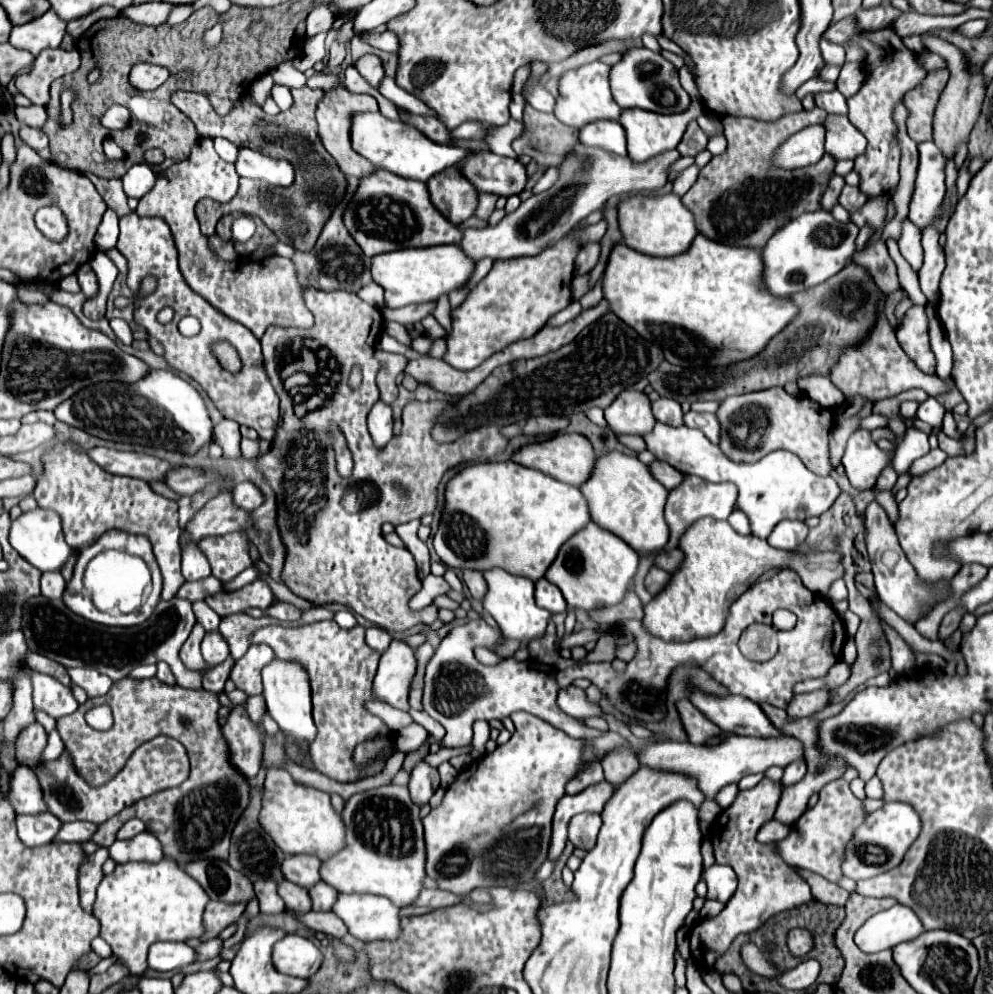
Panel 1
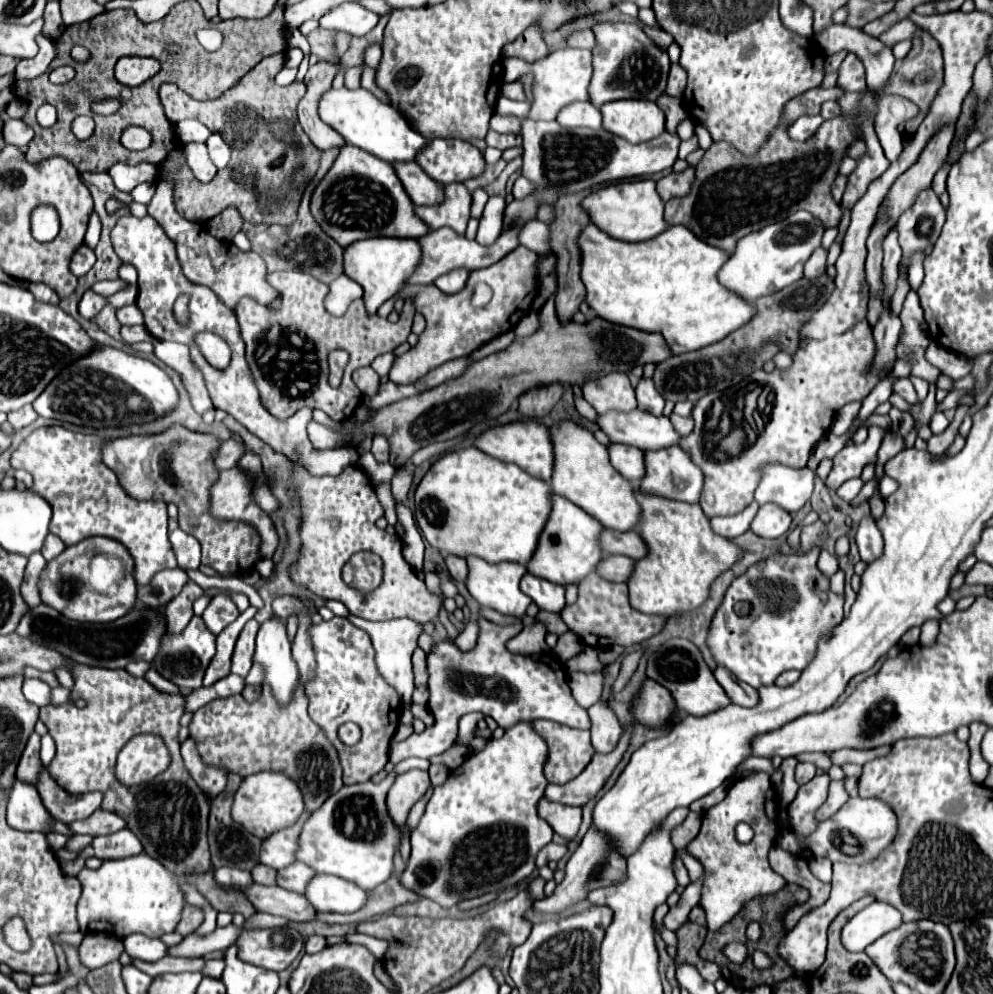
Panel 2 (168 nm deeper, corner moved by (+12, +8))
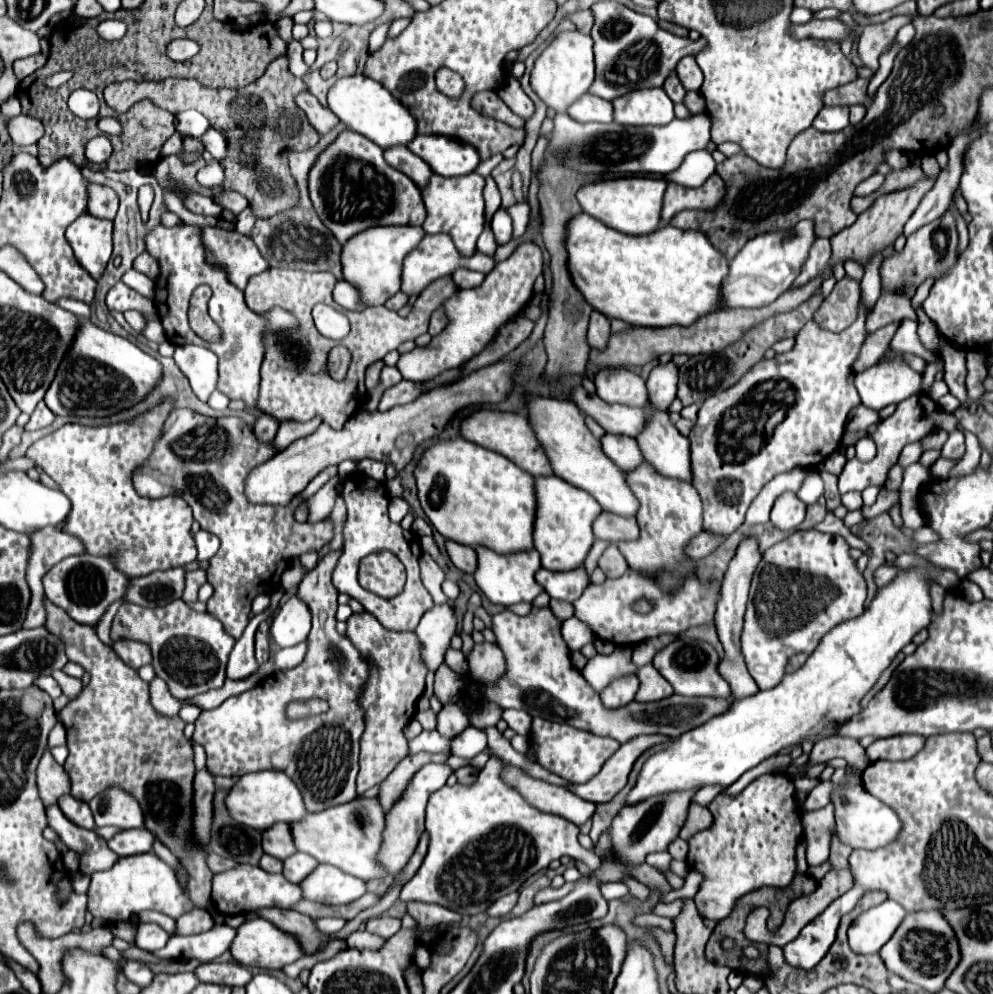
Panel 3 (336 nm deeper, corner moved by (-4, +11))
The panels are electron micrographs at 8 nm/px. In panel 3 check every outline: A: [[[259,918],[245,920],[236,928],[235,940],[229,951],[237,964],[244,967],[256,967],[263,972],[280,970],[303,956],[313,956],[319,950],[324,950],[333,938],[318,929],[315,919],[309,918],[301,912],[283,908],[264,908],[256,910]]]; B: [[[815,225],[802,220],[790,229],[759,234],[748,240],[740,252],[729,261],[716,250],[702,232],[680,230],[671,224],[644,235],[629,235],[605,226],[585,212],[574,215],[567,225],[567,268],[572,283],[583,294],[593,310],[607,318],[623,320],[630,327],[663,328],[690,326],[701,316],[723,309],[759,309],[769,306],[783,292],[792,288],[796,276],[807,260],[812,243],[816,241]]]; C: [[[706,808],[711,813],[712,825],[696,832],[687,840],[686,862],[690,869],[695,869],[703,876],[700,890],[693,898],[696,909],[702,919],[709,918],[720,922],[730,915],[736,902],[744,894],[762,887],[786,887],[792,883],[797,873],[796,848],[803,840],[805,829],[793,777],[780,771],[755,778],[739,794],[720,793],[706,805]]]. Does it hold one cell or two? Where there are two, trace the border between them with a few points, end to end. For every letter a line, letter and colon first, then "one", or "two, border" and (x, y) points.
A: two, border (259, 918), (267, 919), (281, 931), (289, 932), (295, 936), (305, 954)
B: two, border (729, 261), (728, 271), (719, 285), (721, 306)
C: one

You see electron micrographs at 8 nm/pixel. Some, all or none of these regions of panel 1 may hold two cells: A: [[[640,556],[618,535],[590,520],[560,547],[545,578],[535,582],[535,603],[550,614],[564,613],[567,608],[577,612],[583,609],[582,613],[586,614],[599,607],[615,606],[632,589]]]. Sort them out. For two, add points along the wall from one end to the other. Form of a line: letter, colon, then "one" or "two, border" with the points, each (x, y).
A: two, border (544, 578), (560, 591), (567, 607)

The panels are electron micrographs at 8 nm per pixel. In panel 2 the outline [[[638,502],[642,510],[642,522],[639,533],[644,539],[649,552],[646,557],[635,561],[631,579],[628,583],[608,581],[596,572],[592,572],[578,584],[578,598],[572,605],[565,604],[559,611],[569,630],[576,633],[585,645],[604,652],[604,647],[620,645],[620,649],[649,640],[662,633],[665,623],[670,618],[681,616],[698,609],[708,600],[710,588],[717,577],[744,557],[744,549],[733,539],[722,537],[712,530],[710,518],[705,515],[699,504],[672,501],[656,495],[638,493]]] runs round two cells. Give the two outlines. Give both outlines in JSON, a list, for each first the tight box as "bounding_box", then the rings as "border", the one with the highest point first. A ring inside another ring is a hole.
[{"bounding_box":[628,492,744,620],"border":[[[642,492],[638,493],[637,498],[642,510],[639,533],[649,552],[643,559],[635,561],[631,579],[628,580],[630,605],[643,614],[661,615],[667,620],[698,609],[708,600],[710,588],[717,577],[732,569],[732,566],[744,557],[744,549],[733,539],[722,537],[713,531],[710,518],[705,515],[699,504],[672,501]]]},{"bounding_box":[559,572,667,652],"border":[[[592,572],[578,584],[578,598],[572,605],[565,604],[559,611],[569,630],[576,633],[585,645],[604,652],[604,647],[620,645],[620,649],[649,640],[662,633],[667,618],[661,615],[647,615],[630,605],[627,583],[608,581]]]}]

